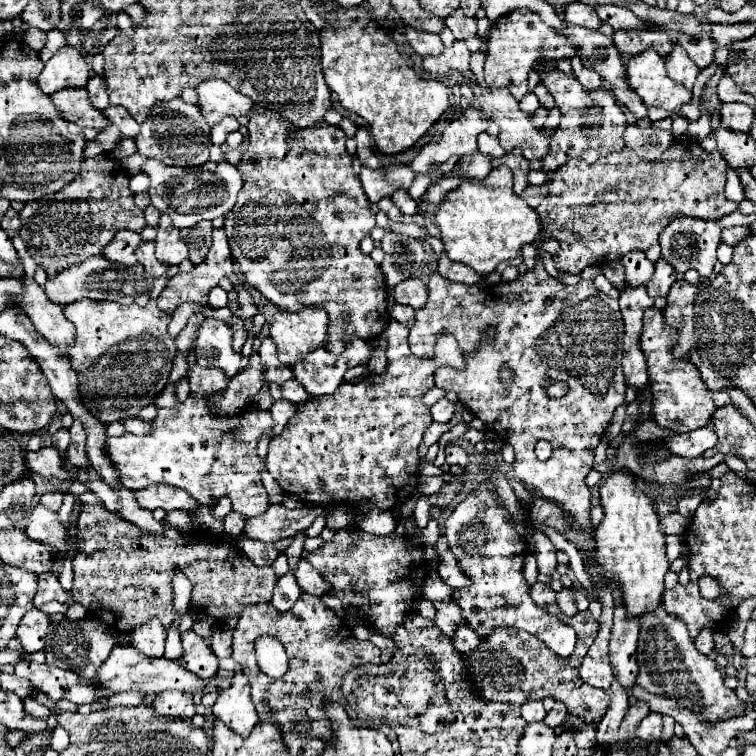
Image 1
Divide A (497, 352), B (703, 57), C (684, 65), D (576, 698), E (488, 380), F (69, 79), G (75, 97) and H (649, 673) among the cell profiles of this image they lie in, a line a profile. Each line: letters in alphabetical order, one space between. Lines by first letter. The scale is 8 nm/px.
A E
B
C
D
F
G
H

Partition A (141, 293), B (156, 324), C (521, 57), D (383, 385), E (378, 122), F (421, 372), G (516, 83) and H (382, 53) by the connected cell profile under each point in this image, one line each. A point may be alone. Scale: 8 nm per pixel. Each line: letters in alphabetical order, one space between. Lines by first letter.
A
B
C G
D F
E H

